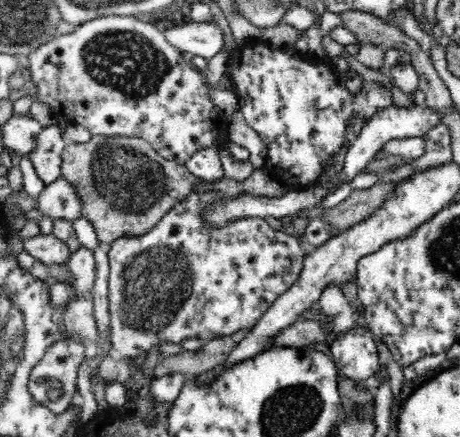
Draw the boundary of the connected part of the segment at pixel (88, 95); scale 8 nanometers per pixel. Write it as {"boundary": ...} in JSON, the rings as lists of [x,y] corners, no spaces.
{"boundary":[[[101,16],[79,26],[75,32],[58,35],[50,41],[45,41],[28,54],[29,58],[29,82],[33,84],[35,92],[31,94],[31,101],[49,106],[53,114],[60,119],[72,122],[75,125],[84,126],[92,135],[141,137],[149,141],[149,144],[163,157],[174,160],[179,164],[186,163],[191,155],[202,148],[217,146],[217,130],[221,126],[221,118],[215,104],[213,104],[209,90],[211,86],[204,81],[204,75],[194,66],[189,66],[178,50],[175,50],[167,41],[165,31],[159,30],[155,22],[150,24],[146,19],[133,16]]]}

